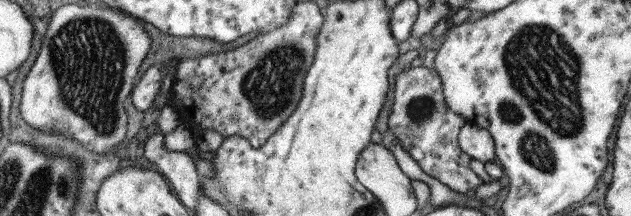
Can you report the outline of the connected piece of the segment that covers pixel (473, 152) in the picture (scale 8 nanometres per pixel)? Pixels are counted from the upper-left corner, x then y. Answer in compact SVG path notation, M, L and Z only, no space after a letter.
M465 123L457 134L457 143L460 150L471 159L479 160L482 163L495 162L492 137L483 128Z

